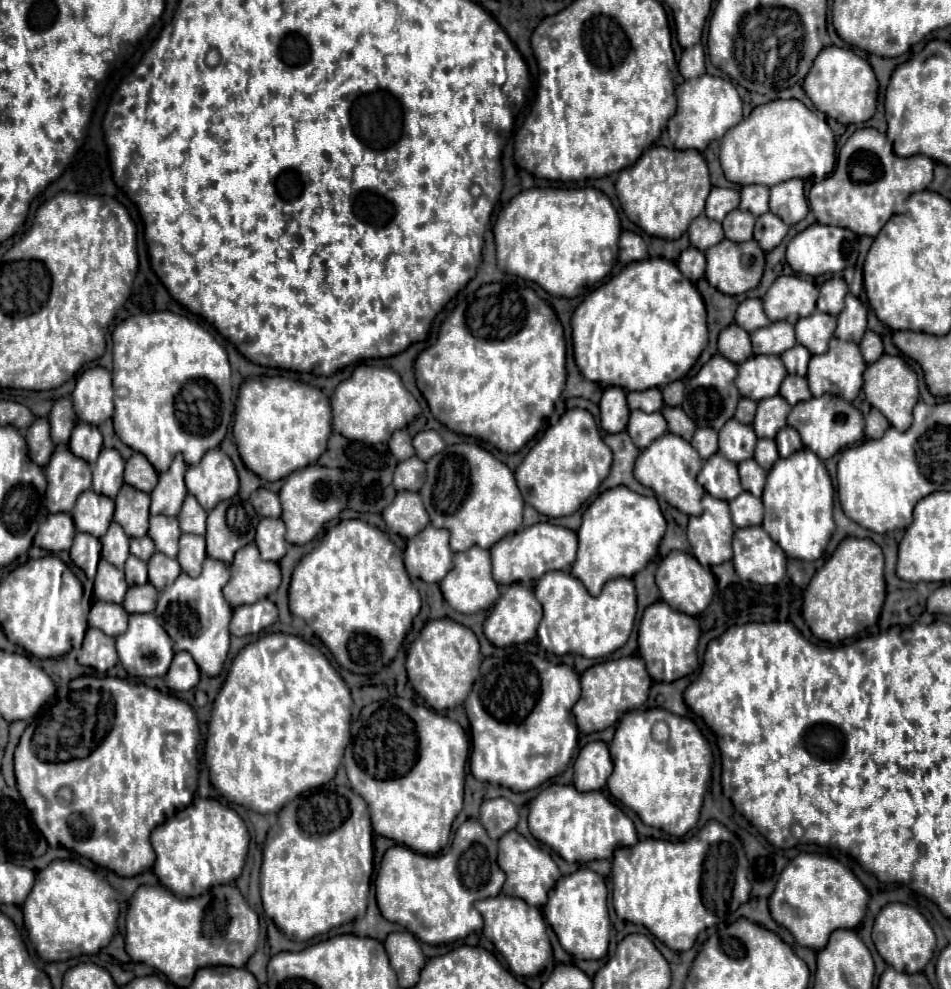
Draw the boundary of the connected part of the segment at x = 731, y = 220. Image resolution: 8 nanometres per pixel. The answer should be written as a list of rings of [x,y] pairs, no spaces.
[[[742,209],[730,211],[730,213],[726,215],[726,219],[722,221],[726,239],[734,239],[734,241],[752,239],[754,221],[756,221],[756,217],[754,217],[750,211],[742,211]]]

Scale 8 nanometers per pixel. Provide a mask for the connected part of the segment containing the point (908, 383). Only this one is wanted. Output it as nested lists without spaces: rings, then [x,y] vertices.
[[[882,355],[882,359],[870,363],[864,371],[864,393],[866,401],[878,411],[882,411],[882,415],[886,415],[892,427],[896,427],[898,431],[906,431],[906,427],[910,427],[912,409],[914,403],[918,401],[918,379],[916,371],[908,367],[902,357]]]

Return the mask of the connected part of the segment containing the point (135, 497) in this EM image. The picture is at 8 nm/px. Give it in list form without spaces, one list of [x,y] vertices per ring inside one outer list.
[[[124,485],[116,497],[114,521],[122,525],[128,537],[142,537],[148,533],[148,507],[150,495]]]

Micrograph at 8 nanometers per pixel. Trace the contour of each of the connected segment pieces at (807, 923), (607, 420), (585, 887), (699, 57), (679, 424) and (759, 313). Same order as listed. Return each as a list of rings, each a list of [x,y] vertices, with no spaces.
[[[816,853],[796,855],[782,871],[774,893],[770,895],[772,919],[786,927],[802,947],[814,951],[826,945],[826,939],[836,929],[854,929],[868,905],[866,887],[854,877],[854,873],[832,857],[822,857]]]
[[[606,387],[600,401],[600,423],[606,433],[620,433],[626,429],[630,407],[626,403],[626,391],[620,387]]]
[[[578,869],[576,873],[564,875],[554,885],[544,905],[544,919],[558,935],[560,945],[576,959],[600,959],[608,951],[610,941],[610,919],[608,919],[608,889],[604,879],[592,869]]]
[[[700,43],[684,49],[682,59],[678,63],[678,69],[684,75],[684,79],[692,79],[692,77],[698,77],[698,75],[706,73],[706,67],[704,67],[704,49],[702,49]]]
[[[664,407],[662,415],[668,421],[668,431],[670,433],[682,435],[682,439],[686,439],[686,441],[692,439],[694,431],[696,431],[696,425],[680,407]]]
[[[746,299],[738,305],[736,309],[736,325],[740,325],[744,331],[752,333],[758,327],[766,327],[770,323],[770,319],[766,317],[764,309],[762,309],[762,301],[760,299]]]

